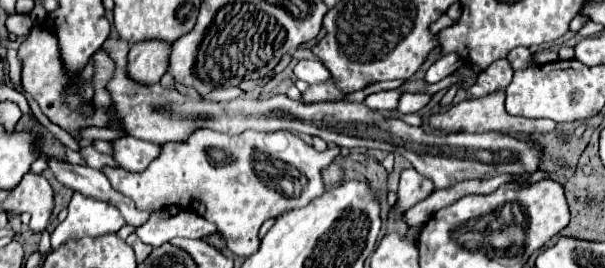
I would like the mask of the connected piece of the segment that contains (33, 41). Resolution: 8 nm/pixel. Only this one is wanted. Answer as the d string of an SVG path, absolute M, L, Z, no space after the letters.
M34 27L32 33L28 35L28 39L18 47L18 59L22 63L22 87L26 93L30 93L34 97L34 101L40 105L40 109L44 111L44 115L60 125L62 129L66 129L68 133L72 133L76 139L78 139L78 129L80 127L90 127L90 125L96 125L96 127L106 127L108 121L110 121L110 115L106 115L102 109L96 109L96 113L92 117L84 117L84 115L78 115L78 111L66 107L64 99L62 99L62 91L66 89L66 75L64 75L64 69L62 69L62 63L60 63L60 53L58 53L58 41L56 37L46 31L46 29L40 29L40 27Z

